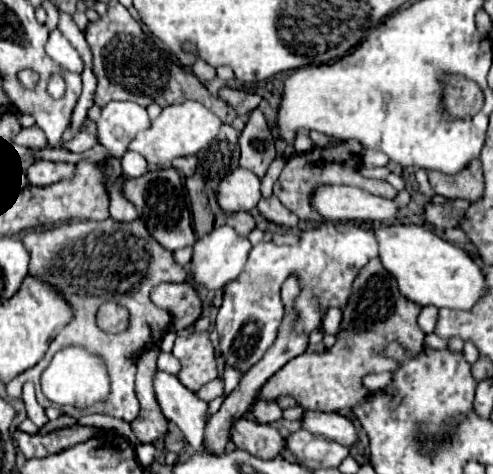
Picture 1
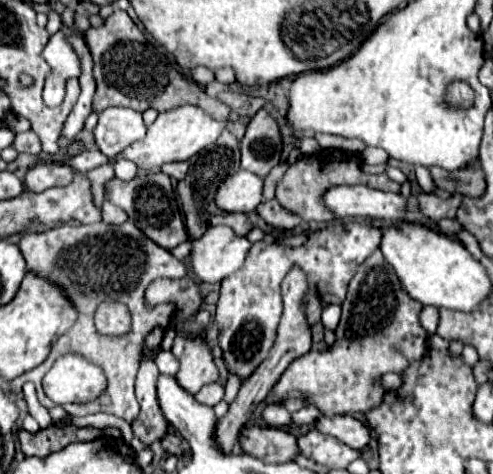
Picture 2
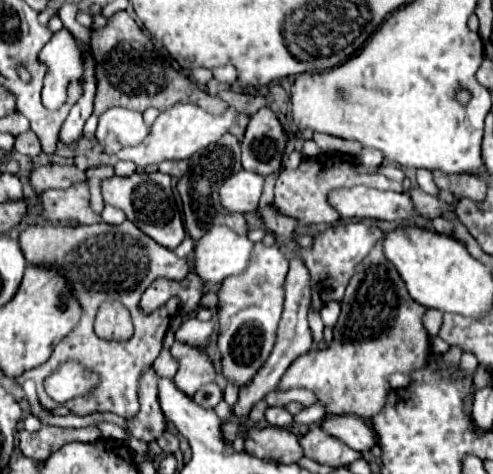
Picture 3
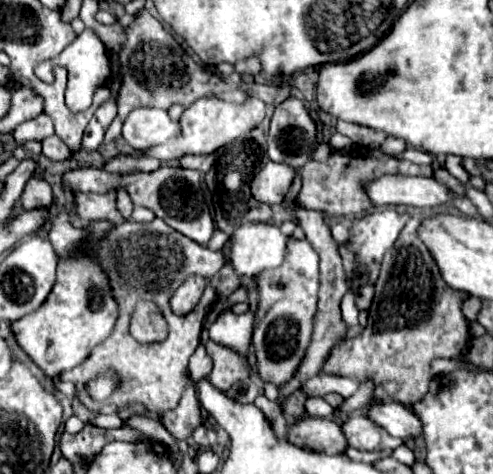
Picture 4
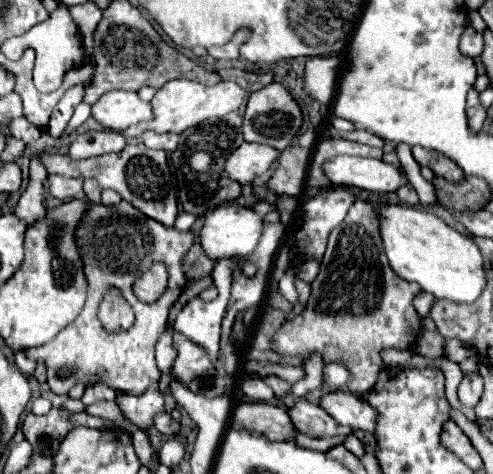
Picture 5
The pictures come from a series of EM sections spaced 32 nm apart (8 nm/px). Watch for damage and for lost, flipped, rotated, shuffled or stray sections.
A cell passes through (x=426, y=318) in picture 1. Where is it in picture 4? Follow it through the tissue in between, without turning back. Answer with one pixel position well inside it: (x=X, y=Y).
(x=472, y=308)

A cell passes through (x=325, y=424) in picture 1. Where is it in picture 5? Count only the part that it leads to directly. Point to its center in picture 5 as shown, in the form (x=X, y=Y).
(x=348, y=409)

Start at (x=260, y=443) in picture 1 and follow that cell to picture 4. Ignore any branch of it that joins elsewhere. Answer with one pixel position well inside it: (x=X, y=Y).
(x=322, y=435)

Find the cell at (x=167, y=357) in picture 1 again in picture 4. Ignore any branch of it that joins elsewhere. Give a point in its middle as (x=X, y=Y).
(x=200, y=365)

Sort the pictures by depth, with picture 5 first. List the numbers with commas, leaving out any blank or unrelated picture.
5, 4, 3, 2, 1

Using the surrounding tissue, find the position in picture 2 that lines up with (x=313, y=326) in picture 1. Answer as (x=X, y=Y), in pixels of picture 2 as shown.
(x=314, y=326)

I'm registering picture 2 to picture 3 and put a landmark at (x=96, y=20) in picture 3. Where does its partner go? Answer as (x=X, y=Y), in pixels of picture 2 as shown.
(x=96, y=20)

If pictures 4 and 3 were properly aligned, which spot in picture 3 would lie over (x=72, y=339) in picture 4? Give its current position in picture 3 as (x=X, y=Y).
(x=36, y=337)

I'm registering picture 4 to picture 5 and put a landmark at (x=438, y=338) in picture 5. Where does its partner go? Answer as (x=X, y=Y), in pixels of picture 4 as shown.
(x=489, y=345)

